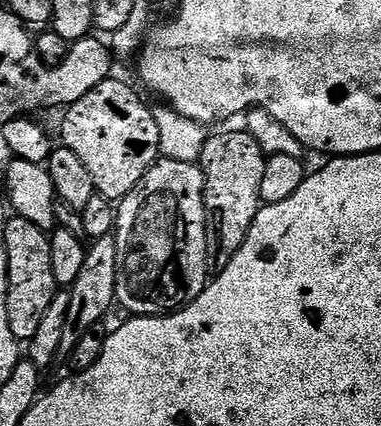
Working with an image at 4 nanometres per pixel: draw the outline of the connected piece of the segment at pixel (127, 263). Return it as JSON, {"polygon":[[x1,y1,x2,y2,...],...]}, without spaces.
{"polygon":[[162,157,117,206,115,237,119,276,116,305,122,311,130,310,128,313,133,316,168,316,192,307,211,282,205,224,205,173,200,165]]}

